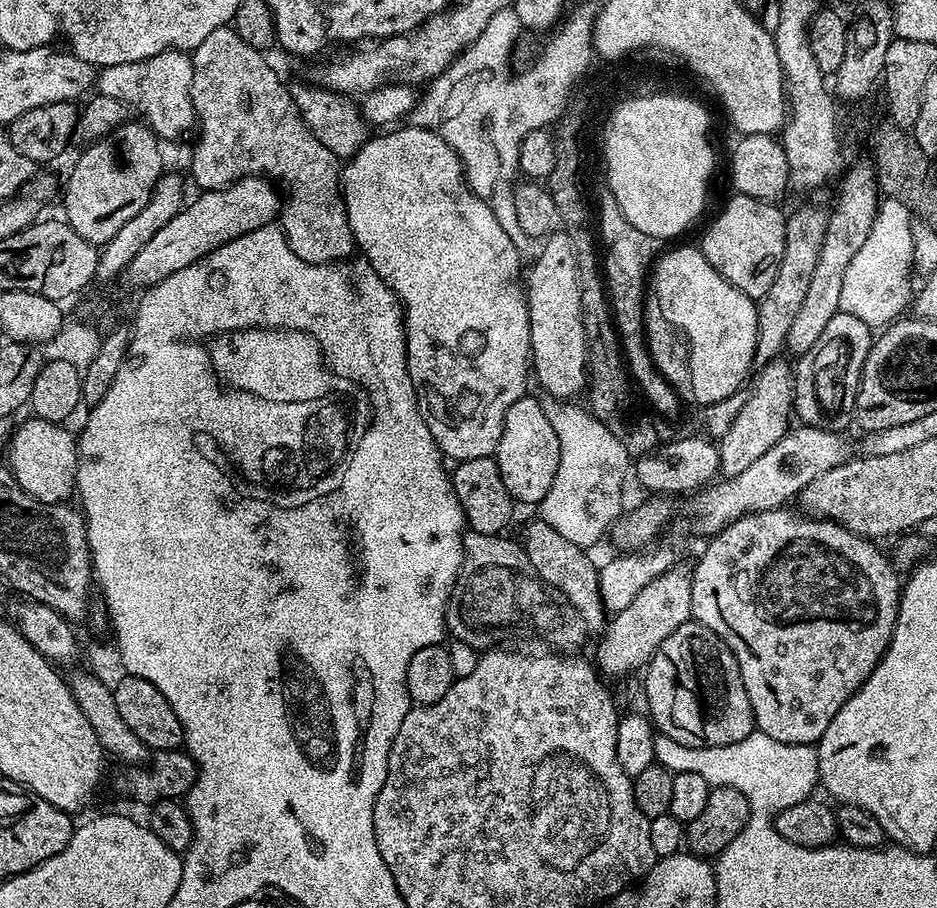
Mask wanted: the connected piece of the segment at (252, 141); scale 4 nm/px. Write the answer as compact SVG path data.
M231 26L214 30L209 36L202 38L200 45L191 53L192 105L196 111L198 132L200 128L200 141L192 148L192 180L197 184L197 189L207 190L209 188L224 188L227 184L232 184L235 180L241 180L247 176L267 177L279 185L284 195L278 224L284 233L290 250L294 250L294 254L298 254L298 258L302 258L311 264L334 264L347 261L353 255L351 252L354 252L354 241L352 239L348 215L346 214L346 206L344 205L341 157L335 156L330 150L326 150L326 146L322 146L322 142L318 142L318 138L314 138L314 134L308 129L306 122L300 117L300 111L296 108L296 103L292 97L289 85L287 83L284 85L280 81L279 74L264 61L264 56L265 53L261 49L250 46L250 42L242 42L242 38L237 34L236 29Z

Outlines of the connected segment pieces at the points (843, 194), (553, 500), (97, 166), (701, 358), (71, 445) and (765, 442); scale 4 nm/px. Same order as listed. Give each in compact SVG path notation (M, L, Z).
M871 163L856 164L843 173L839 181L840 194L836 198L836 209L833 207L828 214L826 238L822 238L822 254L818 254L818 266L814 266L814 278L810 282L806 299L802 301L802 310L794 317L790 326L787 351L793 352L793 357L798 358L818 342L822 330L830 323L830 318L840 311L842 298L842 278L849 268L854 254L866 242L870 235L870 226L874 226L876 212L880 208L882 193L876 182L876 170Z
M555 398L543 401L546 418L554 426L554 434L558 434L558 474L554 474L554 486L550 486L550 494L538 505L539 519L545 520L558 534L562 534L579 548L591 549L591 544L600 540L604 531L611 529L622 515L620 503L624 500L624 475L630 472L630 453L626 446L605 426L587 407L579 408L576 402L565 402Z
M143 122L120 124L99 140L89 143L76 160L68 181L63 181L63 219L86 242L103 246L108 243L125 222L130 222L150 198L154 186L165 171L164 156L160 153L161 141Z
M699 247L672 248L663 256L664 253L654 264L654 284L656 280L654 300L660 305L664 317L678 330L679 335L684 337L684 343L688 345L691 399L697 400L700 406L722 402L741 391L753 371L758 338L757 301L751 296L742 294L742 290L738 290L730 282L726 282L726 278L722 278L722 274L718 274L714 266L710 266L710 262Z
M27 418L15 425L7 444L6 461L13 478L38 502L62 504L73 499L76 491L76 467L78 466L78 440L67 432L64 424L49 420Z
M777 358L770 363L763 365L755 373L754 379L751 381L752 393L749 391L744 397L744 405L742 410L738 410L738 414L734 418L734 422L730 422L730 430L726 430L726 434L719 437L718 447L720 449L720 466L725 477L737 476L742 470L746 470L746 466L750 466L750 462L754 462L757 458L762 458L762 454L766 454L766 450L770 450L770 446L774 446L784 437L785 432L790 427L790 417L794 412L794 401L796 399L796 386L794 383L794 368L791 363L787 364L784 358Z

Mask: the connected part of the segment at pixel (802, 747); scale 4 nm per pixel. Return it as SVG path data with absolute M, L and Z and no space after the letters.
M753 730L746 739L752 740L752 776L756 776L756 788L741 788L739 792L750 806L748 820L756 820L756 812L764 812L764 816L768 816L768 828L775 832L775 818L782 810L813 795L820 773L817 752L813 745L778 742L759 730Z

